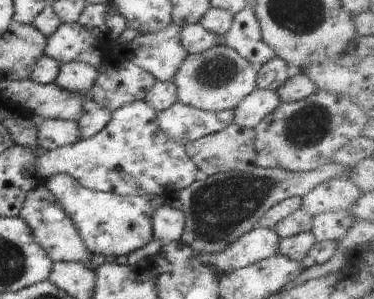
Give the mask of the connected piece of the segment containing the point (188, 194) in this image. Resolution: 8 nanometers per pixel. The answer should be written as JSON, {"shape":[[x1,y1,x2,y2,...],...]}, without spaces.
{"shape":[[329,161,313,171,291,172,283,169,255,167,252,172,227,172,201,176,189,187,174,194,183,204,185,215,181,241,197,253,221,253,241,235,255,228,257,221,274,205,290,197,300,197,313,191,317,185,335,177,350,177,351,168]]}

